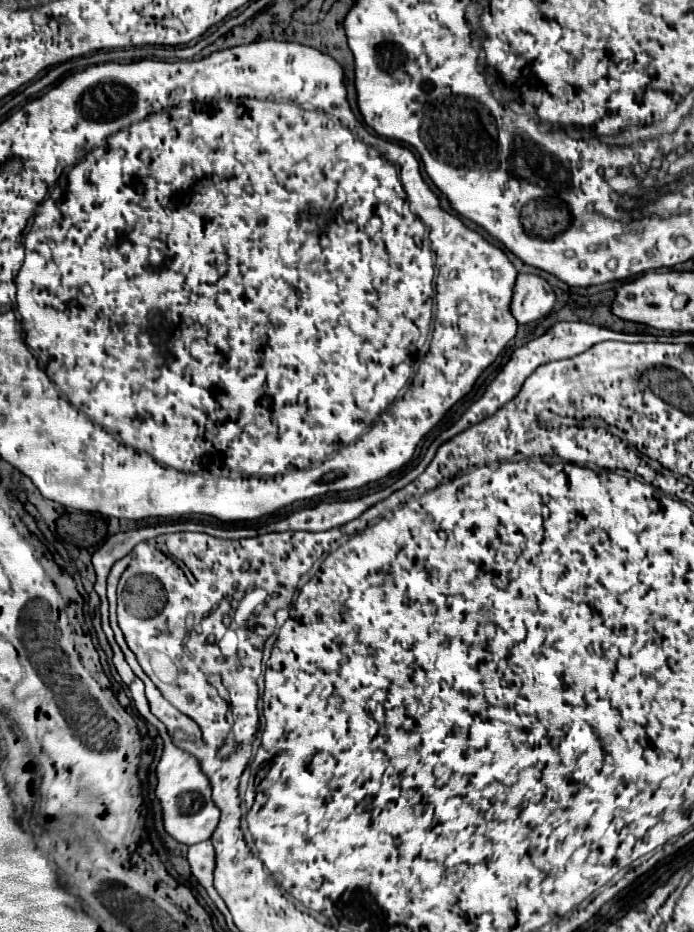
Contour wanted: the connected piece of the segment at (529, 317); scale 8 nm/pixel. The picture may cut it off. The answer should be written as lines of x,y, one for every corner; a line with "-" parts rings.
518,274
514,284
514,296
510,302
510,312
518,324
528,324
544,318
556,302
550,284
536,274

